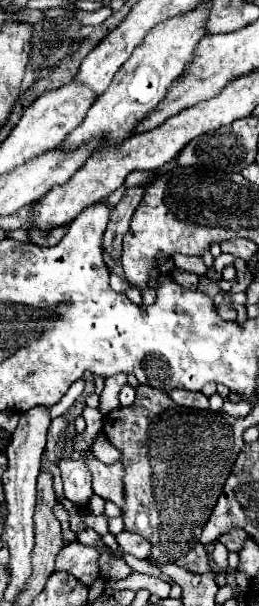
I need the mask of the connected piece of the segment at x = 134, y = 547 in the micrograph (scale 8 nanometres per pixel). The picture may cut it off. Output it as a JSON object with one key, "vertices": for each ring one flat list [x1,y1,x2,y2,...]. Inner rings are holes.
{"vertices":[[123,531,115,539,119,543,119,549,113,551,115,557,123,557,125,553,129,553,129,555,135,555,139,559,147,559,147,555,151,551,151,545,145,543,143,539,139,539,139,535,127,535,127,531]]}

